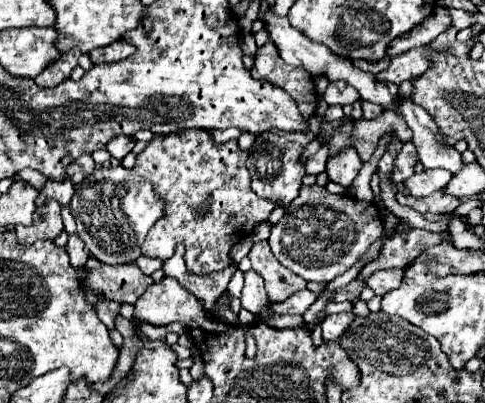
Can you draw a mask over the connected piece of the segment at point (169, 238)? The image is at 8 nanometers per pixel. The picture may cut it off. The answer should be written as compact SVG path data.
M185 130L183 134L169 134L163 138L151 140L151 144L137 156L137 164L133 166L133 172L139 174L141 178L149 180L153 184L155 194L163 200L163 216L155 222L155 226L149 230L141 252L149 258L159 258L165 260L173 254L177 244L185 246L185 264L189 272L205 276L211 272L225 270L231 264L231 248L237 244L241 238L249 236L253 228L261 222L265 222L273 208L277 206L275 202L269 202L265 198L259 198L251 190L251 176L249 170L245 168L247 152L243 152L237 144L237 140L229 140L225 144L215 144L209 136L207 130Z

